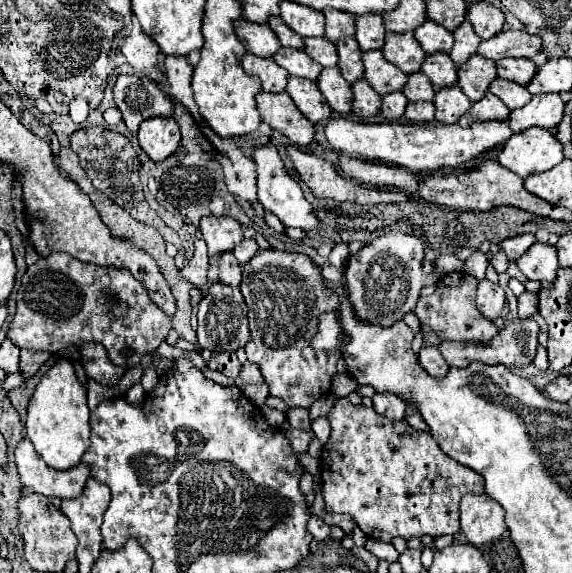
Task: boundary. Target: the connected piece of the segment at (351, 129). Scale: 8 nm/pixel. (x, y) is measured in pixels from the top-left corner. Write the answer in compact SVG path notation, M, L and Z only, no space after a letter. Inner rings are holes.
M345 116L331 118L325 128L325 136L337 152L343 152L353 158L363 158L371 162L385 162L393 166L407 168L411 172L433 172L439 168L457 168L463 162L469 162L495 146L507 142L511 138L511 128L493 122L477 122L469 128L461 128L459 124L399 124L399 122L383 122L383 124L365 124L353 122Z

